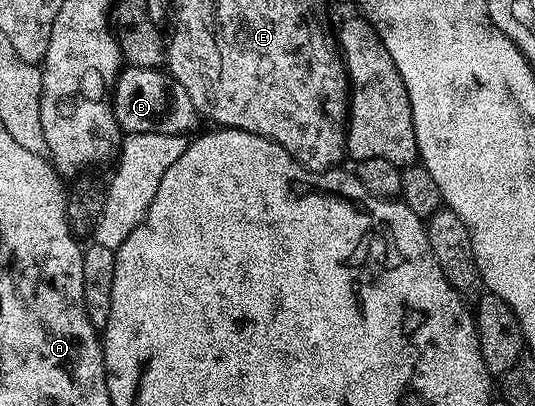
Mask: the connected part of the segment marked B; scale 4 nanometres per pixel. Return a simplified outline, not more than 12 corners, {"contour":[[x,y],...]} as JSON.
{"contour":[[124,65],[111,110],[124,135],[187,134],[189,92],[159,68]]}

